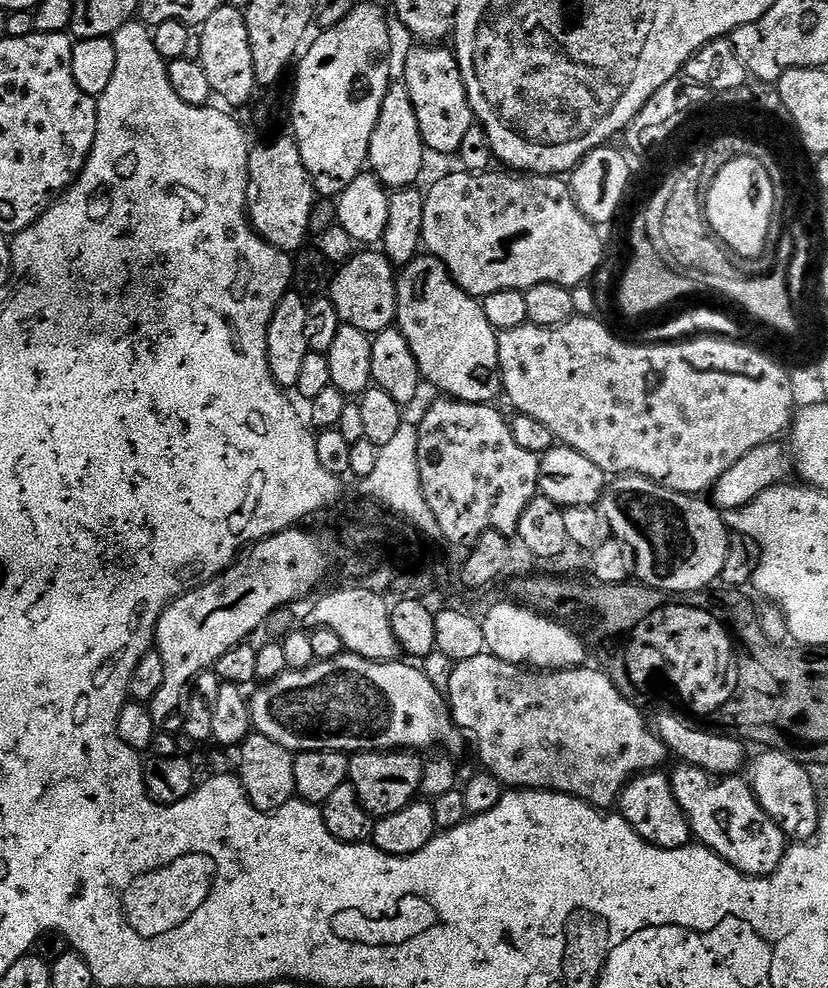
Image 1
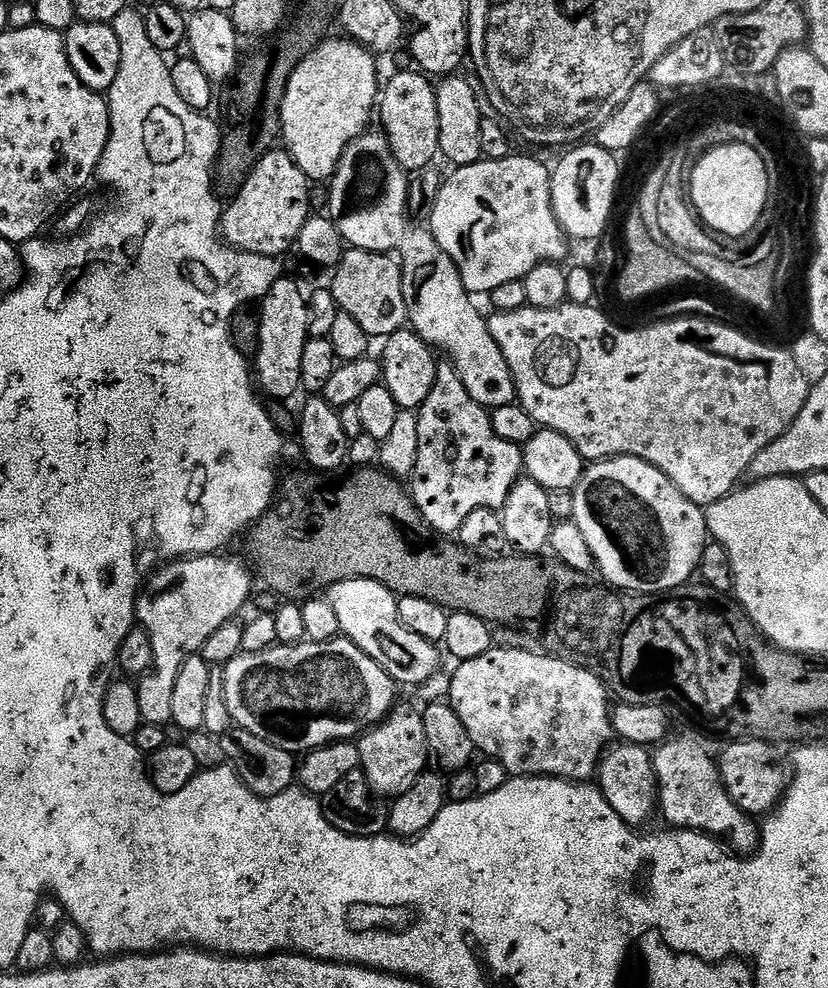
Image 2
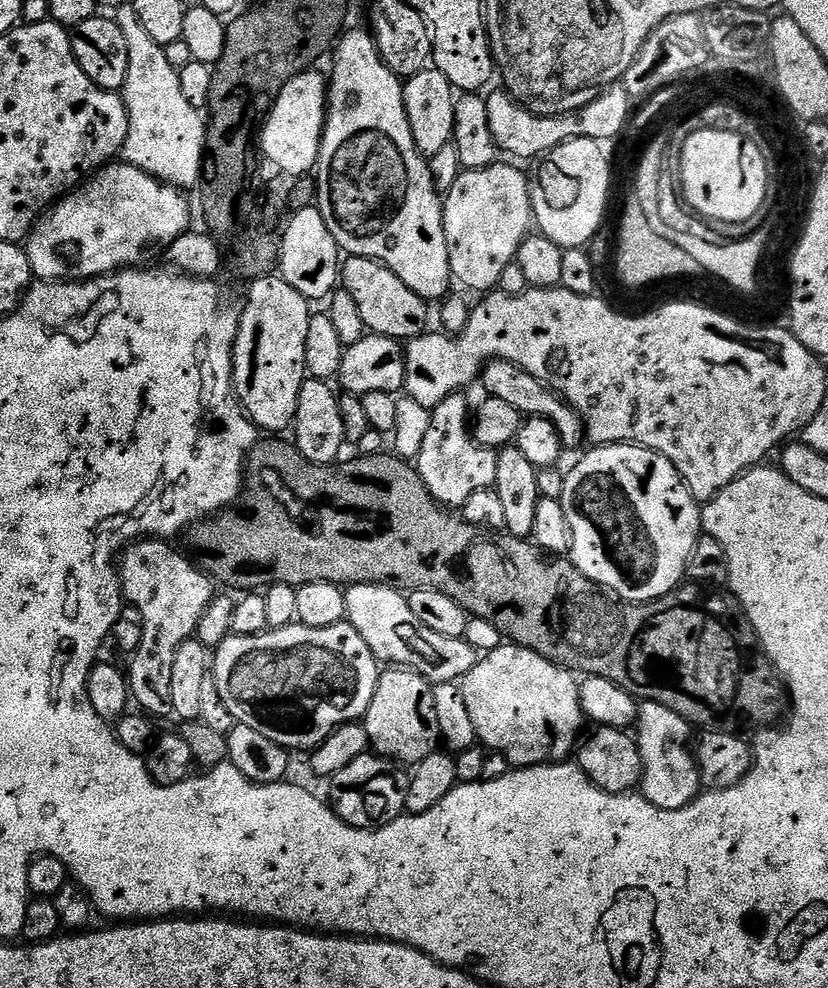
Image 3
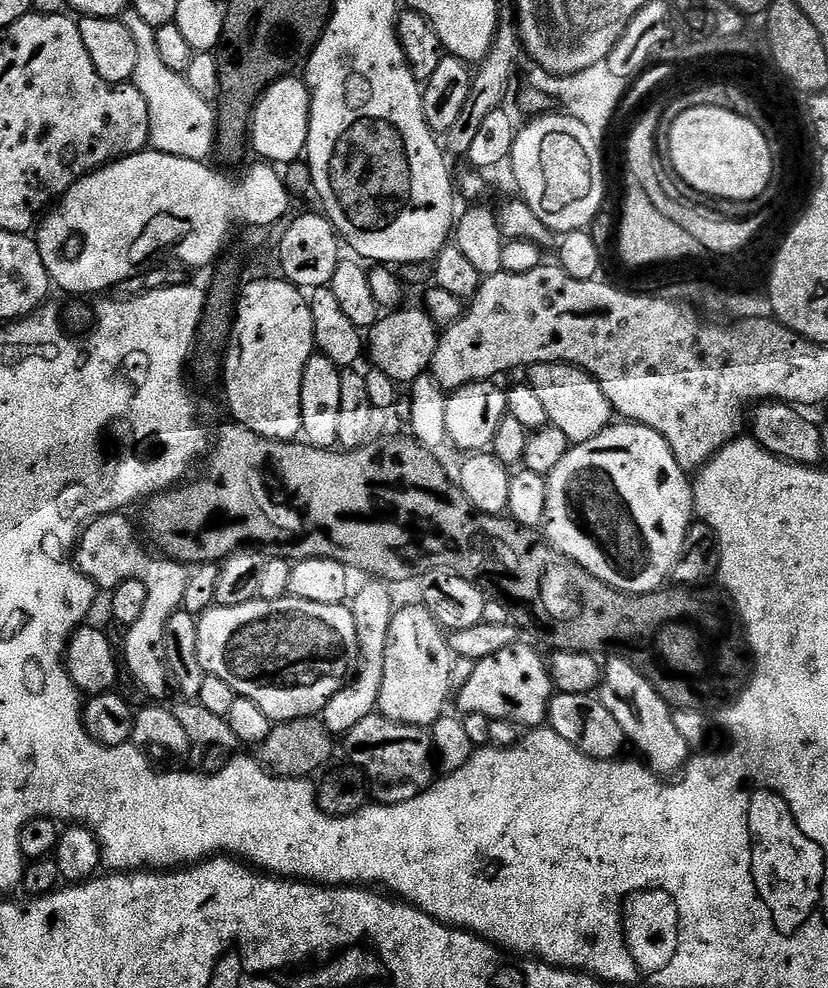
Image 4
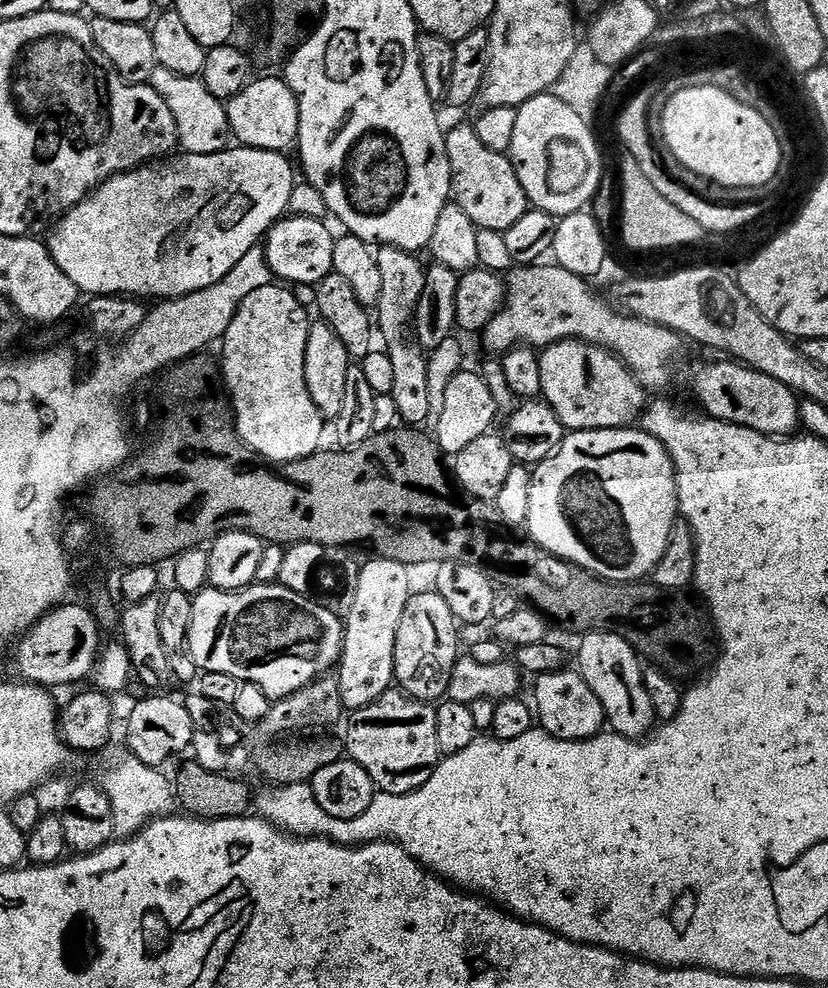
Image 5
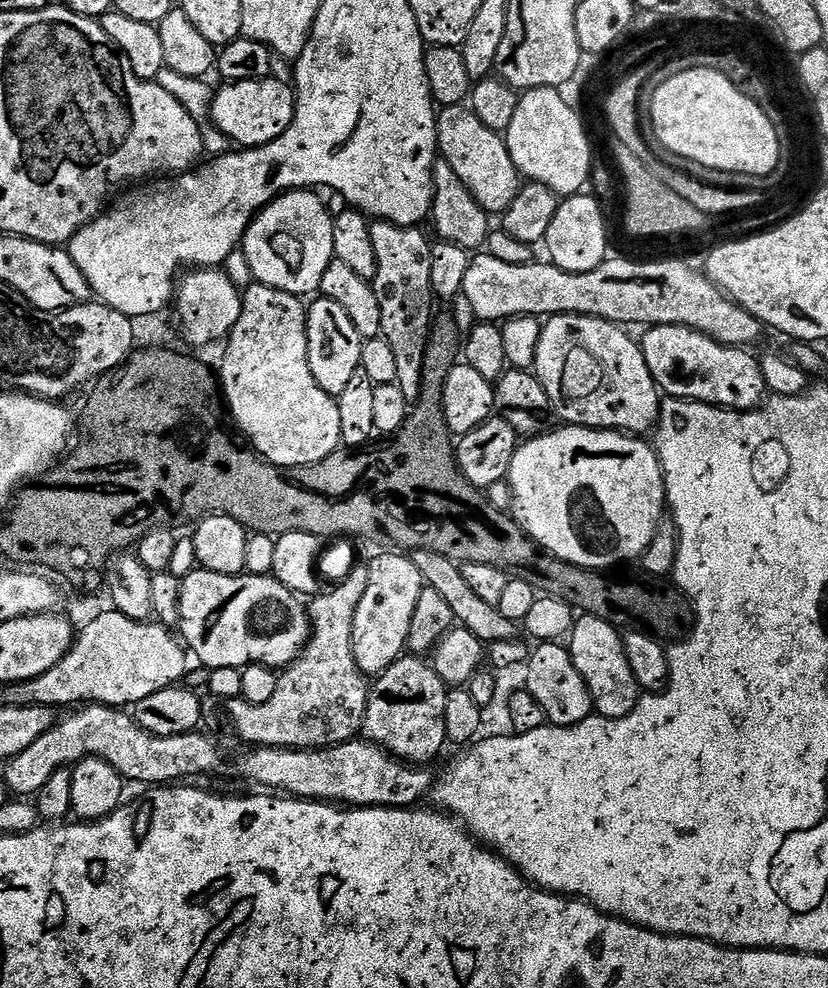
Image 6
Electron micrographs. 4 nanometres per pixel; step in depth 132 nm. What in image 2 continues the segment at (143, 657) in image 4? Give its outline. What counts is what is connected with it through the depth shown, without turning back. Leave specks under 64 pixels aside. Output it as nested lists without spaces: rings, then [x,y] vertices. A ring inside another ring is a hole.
[[[228,554],[171,561],[163,565],[137,595],[136,619],[150,638],[156,676],[156,680],[145,679],[145,684],[141,683],[136,690],[140,719],[145,724],[164,726],[171,721],[170,698],[174,698],[174,682],[182,662],[188,656],[197,655],[220,627],[237,619],[252,592],[254,576],[249,565],[243,559],[231,560],[224,555]]]

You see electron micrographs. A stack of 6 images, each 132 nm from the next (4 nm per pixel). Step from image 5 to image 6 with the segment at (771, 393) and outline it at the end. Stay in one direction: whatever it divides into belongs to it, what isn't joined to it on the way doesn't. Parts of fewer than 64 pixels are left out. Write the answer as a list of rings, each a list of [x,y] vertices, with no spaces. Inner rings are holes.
[[[653,324],[645,332],[648,332],[648,333],[646,333],[645,336],[642,338],[639,337],[638,343],[640,345],[640,349],[642,350],[642,354],[646,358],[646,366],[650,366],[650,374],[654,378],[654,382],[656,383],[656,386],[657,388],[660,389],[661,393],[663,393],[665,397],[668,397],[674,400],[697,400],[699,404],[713,404],[715,408],[731,408],[733,412],[750,412],[759,408],[760,405],[764,403],[766,399],[766,389],[764,386],[764,379],[762,378],[762,370],[760,369],[760,362],[759,362],[759,359],[757,359],[755,355],[753,357],[751,356],[750,354],[751,351],[749,351],[748,348],[731,348],[731,346],[729,346],[728,344],[720,344],[714,338],[710,338],[709,336],[707,336],[706,334],[702,334],[698,330],[694,330],[693,328],[687,328],[686,326],[682,326],[681,324]]]

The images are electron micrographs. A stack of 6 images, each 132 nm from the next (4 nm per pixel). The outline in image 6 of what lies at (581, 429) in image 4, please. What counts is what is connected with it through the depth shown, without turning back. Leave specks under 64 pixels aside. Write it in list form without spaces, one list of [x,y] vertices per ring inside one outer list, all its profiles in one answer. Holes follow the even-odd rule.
[[[553,316],[542,327],[537,346],[534,375],[550,394],[552,411],[565,425],[577,428],[619,430],[624,434],[644,434],[660,419],[662,393],[646,366],[639,343],[627,336],[619,324],[599,320],[596,316]]]

